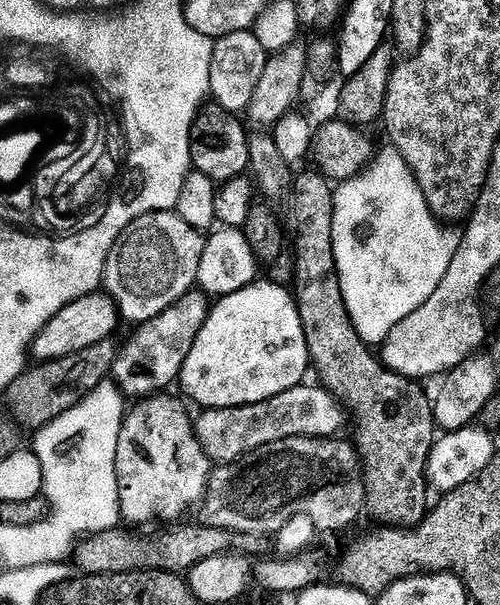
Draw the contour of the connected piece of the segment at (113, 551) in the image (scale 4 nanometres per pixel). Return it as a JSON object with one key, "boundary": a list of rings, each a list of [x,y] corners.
{"boundary":[[[175,527],[160,535],[130,535],[124,529],[102,531],[88,535],[75,551],[75,563],[88,575],[125,575],[133,571],[162,571],[187,573],[201,561],[231,552],[246,552],[246,547],[257,543],[256,536],[217,529],[216,527]]]}

